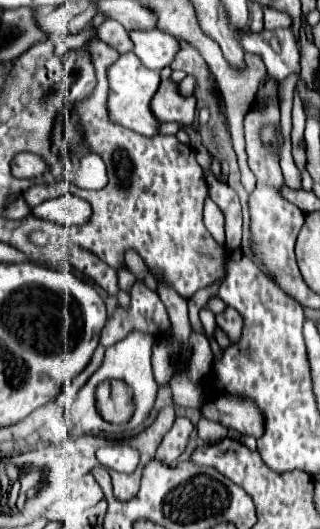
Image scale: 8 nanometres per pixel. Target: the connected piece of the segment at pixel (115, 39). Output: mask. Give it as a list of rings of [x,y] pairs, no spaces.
[[[110,19],[110,21],[104,21],[104,23],[98,27],[98,39],[104,41],[106,45],[114,47],[118,53],[132,49],[128,31],[126,31],[120,23],[114,23],[112,19]]]

